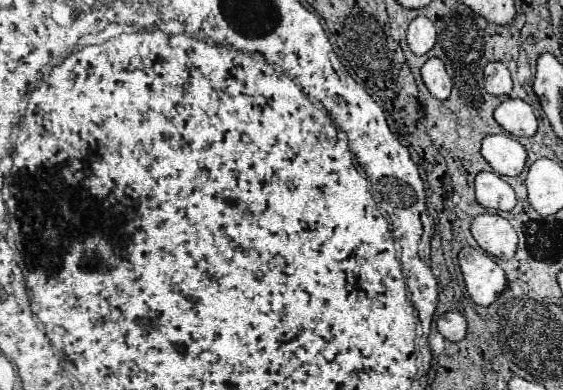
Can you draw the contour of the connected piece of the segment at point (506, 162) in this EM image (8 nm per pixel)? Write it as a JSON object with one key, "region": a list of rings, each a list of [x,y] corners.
{"region":[[[511,134],[487,136],[481,144],[481,154],[501,176],[519,176],[527,160],[527,150]]]}

